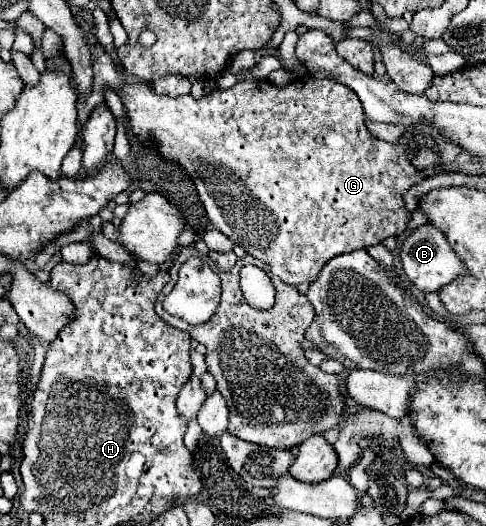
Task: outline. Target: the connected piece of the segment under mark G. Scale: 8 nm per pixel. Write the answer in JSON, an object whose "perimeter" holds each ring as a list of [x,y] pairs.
{"perimeter":[[[99,44],[91,46],[91,56],[93,56],[95,78],[93,78],[91,92],[89,94],[79,94],[79,98],[77,98],[79,122],[85,124],[89,120],[89,116],[91,116],[91,110],[95,110],[97,106],[105,104],[105,96],[103,96],[105,88],[115,90],[119,94],[121,102],[127,108],[127,114],[129,114],[129,120],[131,120],[131,130],[133,130],[135,138],[139,142],[147,142],[159,154],[163,154],[163,158],[167,158],[167,160],[183,166],[183,170],[187,170],[187,176],[197,186],[199,198],[201,198],[201,202],[203,202],[203,206],[207,210],[207,216],[209,216],[213,228],[219,230],[219,232],[223,232],[233,244],[243,246],[247,250],[247,254],[251,254],[253,258],[263,260],[271,268],[271,272],[277,278],[281,278],[283,282],[287,282],[291,286],[297,286],[301,282],[313,282],[317,278],[317,274],[321,272],[323,264],[327,260],[331,260],[333,256],[345,254],[345,252],[353,252],[353,250],[359,250],[359,248],[367,248],[367,246],[373,246],[373,244],[379,244],[383,238],[387,238],[387,236],[399,236],[399,234],[403,234],[407,230],[407,222],[409,222],[411,214],[405,210],[401,194],[405,190],[409,190],[415,182],[423,180],[423,172],[419,172],[419,170],[415,170],[411,166],[411,158],[405,154],[405,150],[409,146],[417,148],[417,142],[413,138],[411,140],[401,138],[397,144],[389,144],[389,142],[383,142],[383,140],[375,138],[373,134],[369,134],[369,130],[365,126],[363,106],[361,106],[359,98],[355,96],[355,92],[349,90],[347,86],[343,86],[343,84],[339,84],[335,80],[329,80],[329,78],[311,78],[311,76],[307,76],[307,78],[295,78],[287,86],[273,86],[267,80],[237,82],[233,88],[229,88],[229,90],[215,90],[215,92],[211,92],[211,96],[203,96],[201,100],[193,100],[191,96],[171,98],[171,96],[157,94],[149,84],[123,80],[121,70],[117,68],[117,64],[111,58],[111,54],[105,52],[103,46],[99,46]]]}

